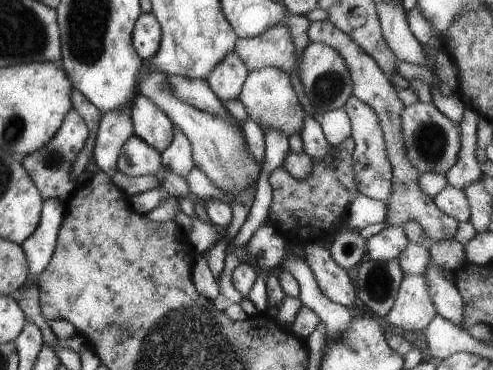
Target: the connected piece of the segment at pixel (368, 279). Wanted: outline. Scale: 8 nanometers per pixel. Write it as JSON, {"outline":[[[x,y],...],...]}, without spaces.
{"outline":[[[399,258],[390,261],[364,259],[358,269],[358,298],[379,317],[386,317],[398,297],[404,272]]]}

